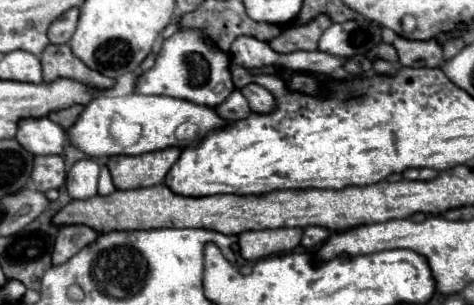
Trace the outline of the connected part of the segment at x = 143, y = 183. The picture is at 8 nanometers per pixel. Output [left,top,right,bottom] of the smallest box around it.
[108,147,182,189]

